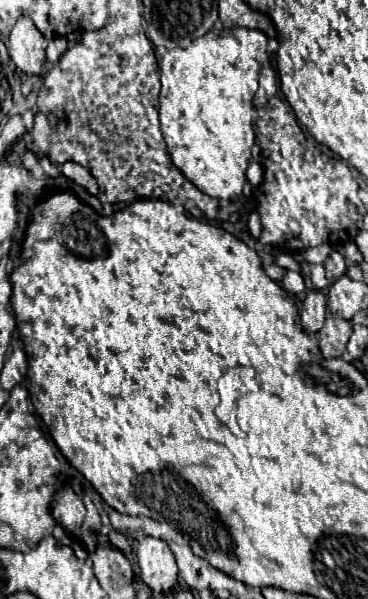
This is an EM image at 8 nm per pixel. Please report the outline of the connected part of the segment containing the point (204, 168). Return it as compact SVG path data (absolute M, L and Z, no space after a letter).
M211 28L195 38L187 48L171 46L159 62L161 70L161 104L159 122L171 162L203 194L217 200L235 200L247 186L245 168L251 160L253 132L253 98L259 88L261 62L267 60L267 36L249 28Z

